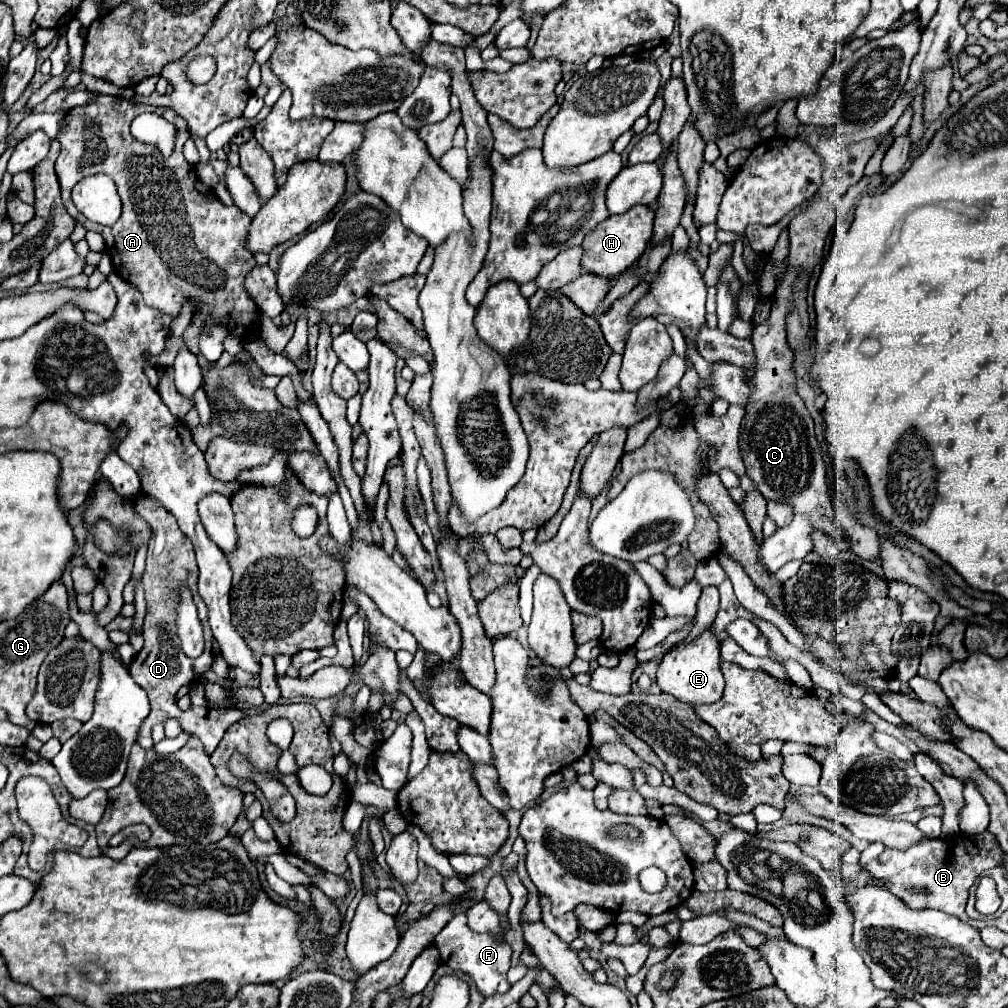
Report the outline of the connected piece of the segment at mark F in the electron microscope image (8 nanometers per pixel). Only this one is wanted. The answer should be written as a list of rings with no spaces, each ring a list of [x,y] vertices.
[[[460,913],[458,917],[454,917],[434,939],[434,947],[448,947],[446,949],[446,957],[448,957],[448,965],[456,971],[468,973],[476,987],[480,989],[482,995],[490,997],[496,993],[506,993],[510,989],[510,983],[506,981],[506,973],[512,967],[510,965],[510,957],[512,957],[512,947],[504,941],[502,935],[490,933],[490,935],[480,935],[474,933],[468,923],[466,923],[466,913]]]

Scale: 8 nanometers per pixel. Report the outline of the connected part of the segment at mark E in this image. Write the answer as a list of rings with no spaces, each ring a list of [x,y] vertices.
[[[708,629],[692,643],[676,647],[668,655],[664,655],[658,667],[656,683],[662,693],[668,693],[688,705],[712,705],[720,701],[724,691],[724,677],[720,673],[720,641],[716,639],[716,635]]]

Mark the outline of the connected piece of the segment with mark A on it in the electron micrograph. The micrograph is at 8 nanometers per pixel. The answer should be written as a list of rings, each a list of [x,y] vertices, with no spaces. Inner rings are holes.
[[[96,95],[90,103],[68,111],[56,139],[62,147],[56,159],[56,175],[66,211],[88,231],[104,235],[114,271],[142,293],[144,303],[170,317],[178,317],[184,301],[194,305],[194,317],[182,335],[186,347],[194,355],[200,355],[198,339],[208,325],[222,325],[228,335],[240,341],[256,339],[262,313],[244,289],[246,275],[256,267],[252,253],[244,247],[252,219],[238,207],[220,205],[212,187],[206,187],[198,179],[196,169],[184,159],[182,145],[188,141],[186,123],[168,107],[142,105],[114,95]],[[142,111],[156,113],[176,127],[176,143],[168,159],[162,157],[156,145],[140,143],[132,137],[130,123]],[[96,173],[112,177],[122,199],[124,211],[112,227],[84,219],[70,199],[72,187]]]

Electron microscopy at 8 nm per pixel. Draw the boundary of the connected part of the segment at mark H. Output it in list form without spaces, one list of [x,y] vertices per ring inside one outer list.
[[[634,205],[622,215],[610,215],[606,221],[596,225],[596,229],[592,229],[584,237],[582,269],[606,279],[620,277],[644,253],[644,247],[648,245],[648,239],[652,237],[652,227],[654,227],[654,211],[646,205]]]

